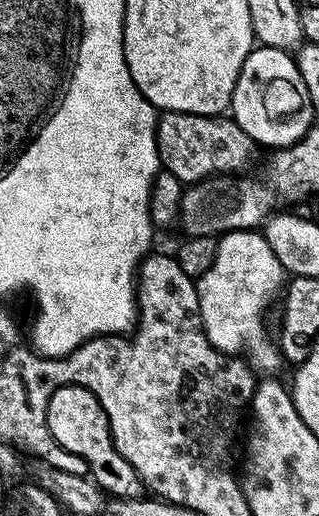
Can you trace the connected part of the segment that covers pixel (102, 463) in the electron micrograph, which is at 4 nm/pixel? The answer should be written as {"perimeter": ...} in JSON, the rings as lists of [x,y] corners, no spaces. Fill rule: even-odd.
{"perimeter":[[[96,400],[89,402],[83,403],[74,414],[69,410],[63,411],[61,418],[57,415],[58,403],[56,401],[49,402],[45,419],[51,436],[56,442],[64,444],[72,454],[81,458],[93,481],[101,487],[106,495],[117,500],[142,497],[141,477],[135,472],[135,468],[131,468],[131,464],[127,464],[127,460],[113,447],[113,433],[111,424],[107,420],[107,412],[103,412],[103,408]]]}

